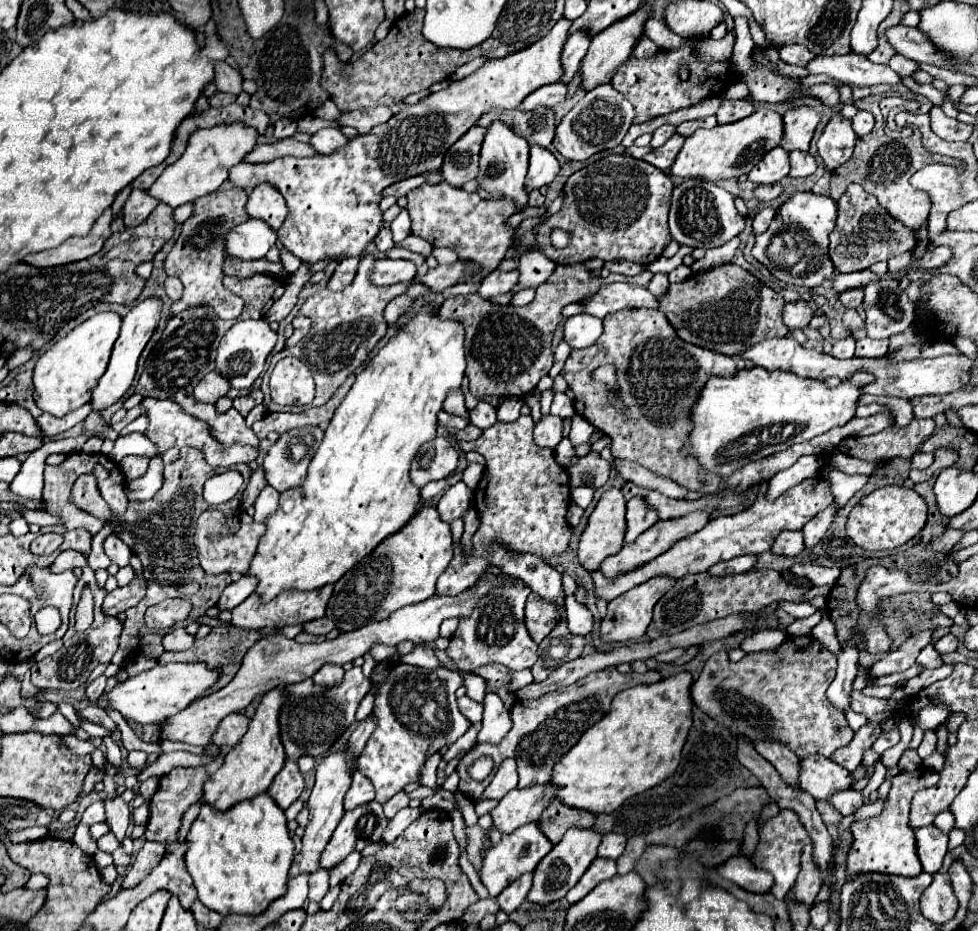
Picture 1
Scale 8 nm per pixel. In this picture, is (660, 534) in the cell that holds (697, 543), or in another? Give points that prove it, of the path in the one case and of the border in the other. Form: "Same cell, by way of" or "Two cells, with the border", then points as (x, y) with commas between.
Two cells, with the border (622, 573), (628, 573), (652, 561), (661, 553), (671, 549), (677, 541), (697, 533), (710, 521), (714, 514)

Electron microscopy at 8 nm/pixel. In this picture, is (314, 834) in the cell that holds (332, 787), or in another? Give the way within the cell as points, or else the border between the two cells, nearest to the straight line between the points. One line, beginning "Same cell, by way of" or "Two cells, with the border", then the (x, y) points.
Same cell, by way of (319, 811)

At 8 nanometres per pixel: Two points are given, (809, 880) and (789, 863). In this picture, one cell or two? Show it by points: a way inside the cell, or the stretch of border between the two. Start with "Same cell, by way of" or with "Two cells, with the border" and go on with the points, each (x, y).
Two cells, with the border (785, 900), (785, 897), (793, 888), (793, 885), (796, 883), (798, 874), (800, 873), (802, 850), (805, 848), (805, 845), (810, 844)

